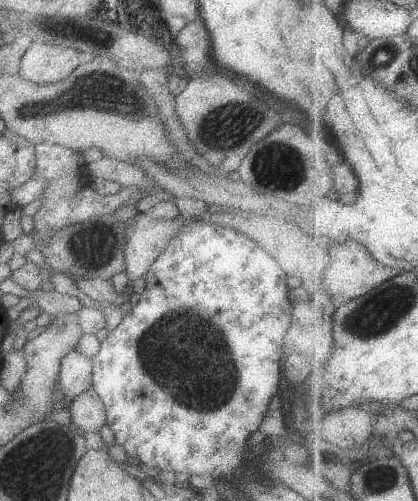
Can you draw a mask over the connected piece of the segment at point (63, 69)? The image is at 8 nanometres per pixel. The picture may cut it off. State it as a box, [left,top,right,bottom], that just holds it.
[18,43,79,84]

